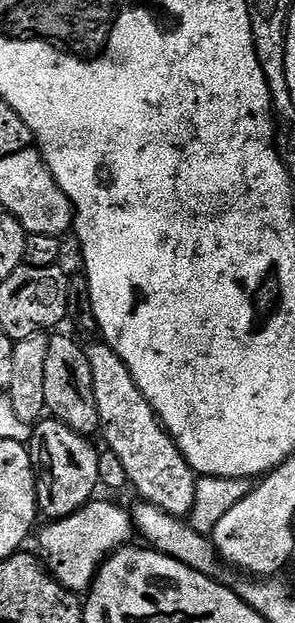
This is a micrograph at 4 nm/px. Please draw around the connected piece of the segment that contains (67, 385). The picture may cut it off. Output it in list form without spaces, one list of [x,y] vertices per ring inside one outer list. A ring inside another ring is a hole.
[[[55,336],[49,337],[47,364],[43,374],[45,408],[80,437],[92,438],[100,434],[101,420],[99,403],[95,403],[95,383],[91,383],[91,363],[87,363],[85,349],[75,338]]]

